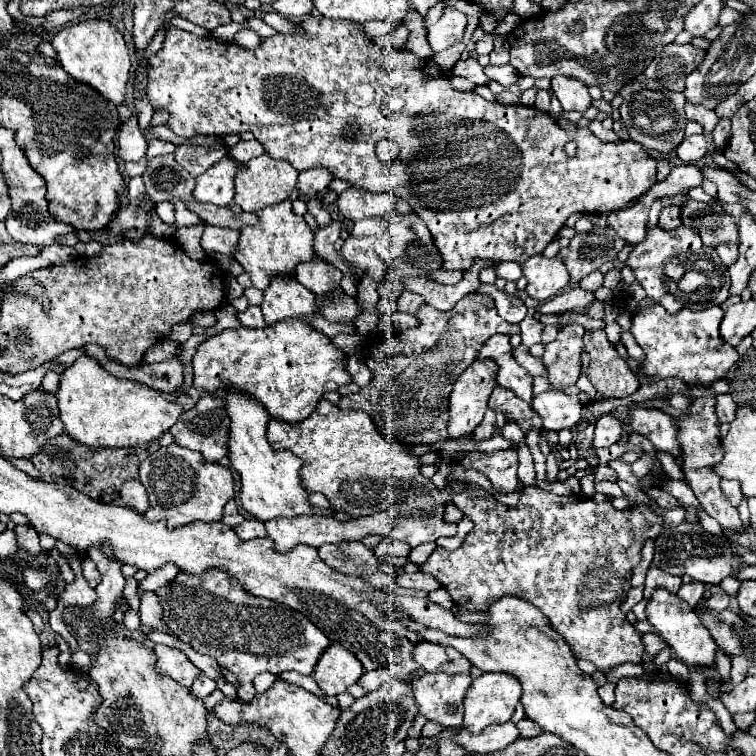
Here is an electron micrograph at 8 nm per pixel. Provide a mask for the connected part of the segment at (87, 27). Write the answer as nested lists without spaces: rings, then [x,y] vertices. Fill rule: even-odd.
[[[89,19],[85,23],[77,23],[71,27],[63,27],[57,31],[51,39],[61,67],[77,81],[91,85],[97,89],[105,99],[109,99],[115,105],[121,105],[125,101],[127,81],[129,81],[129,69],[131,59],[127,53],[125,39],[121,31],[107,19]]]

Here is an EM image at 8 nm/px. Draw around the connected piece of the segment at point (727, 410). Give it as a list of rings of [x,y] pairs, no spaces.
[[[721,393],[717,395],[717,417],[721,423],[731,423],[733,421],[733,415],[735,415],[735,401],[731,399],[729,393]]]

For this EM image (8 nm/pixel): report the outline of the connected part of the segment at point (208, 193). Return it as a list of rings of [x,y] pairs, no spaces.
[[[223,157],[215,165],[211,165],[201,177],[195,179],[193,199],[201,203],[215,203],[223,207],[231,207],[235,214],[243,210],[233,203],[233,177],[239,165],[231,157]]]

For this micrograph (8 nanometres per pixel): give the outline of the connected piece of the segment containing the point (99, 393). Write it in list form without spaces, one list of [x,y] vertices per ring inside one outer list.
[[[79,357],[65,369],[57,389],[57,399],[59,419],[65,433],[85,447],[123,449],[159,441],[183,413],[177,403],[165,401],[159,391],[139,381],[113,377],[93,357]]]

